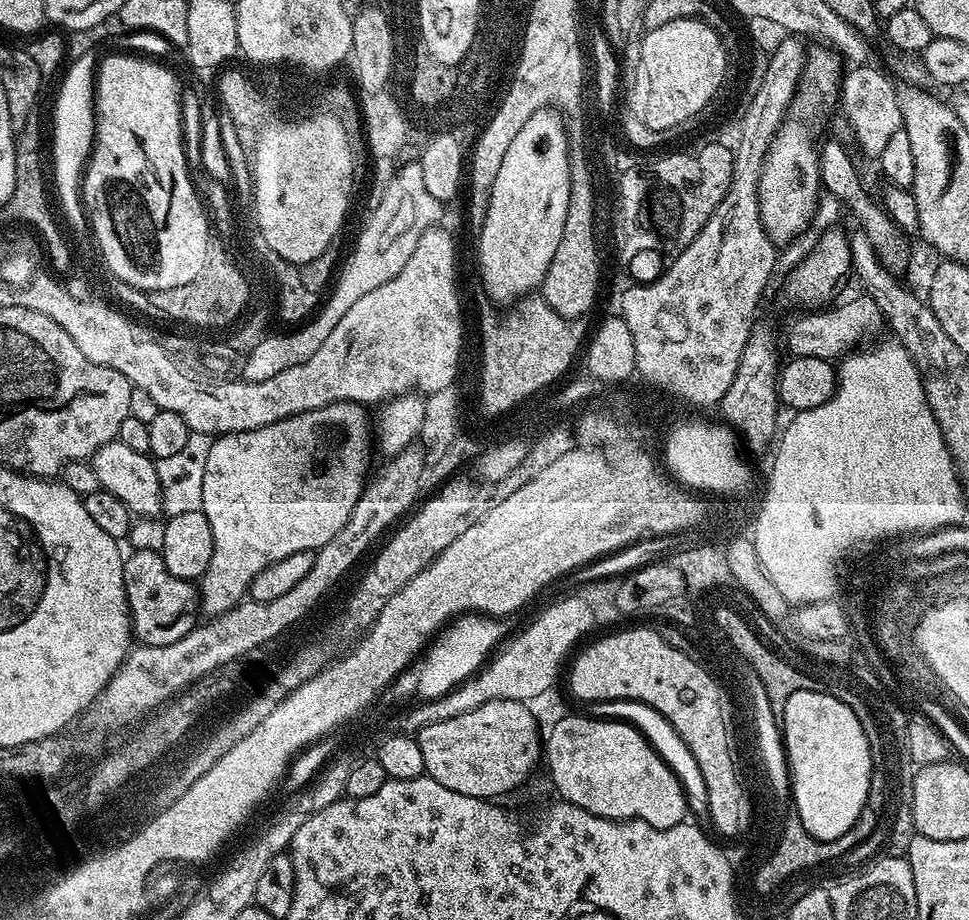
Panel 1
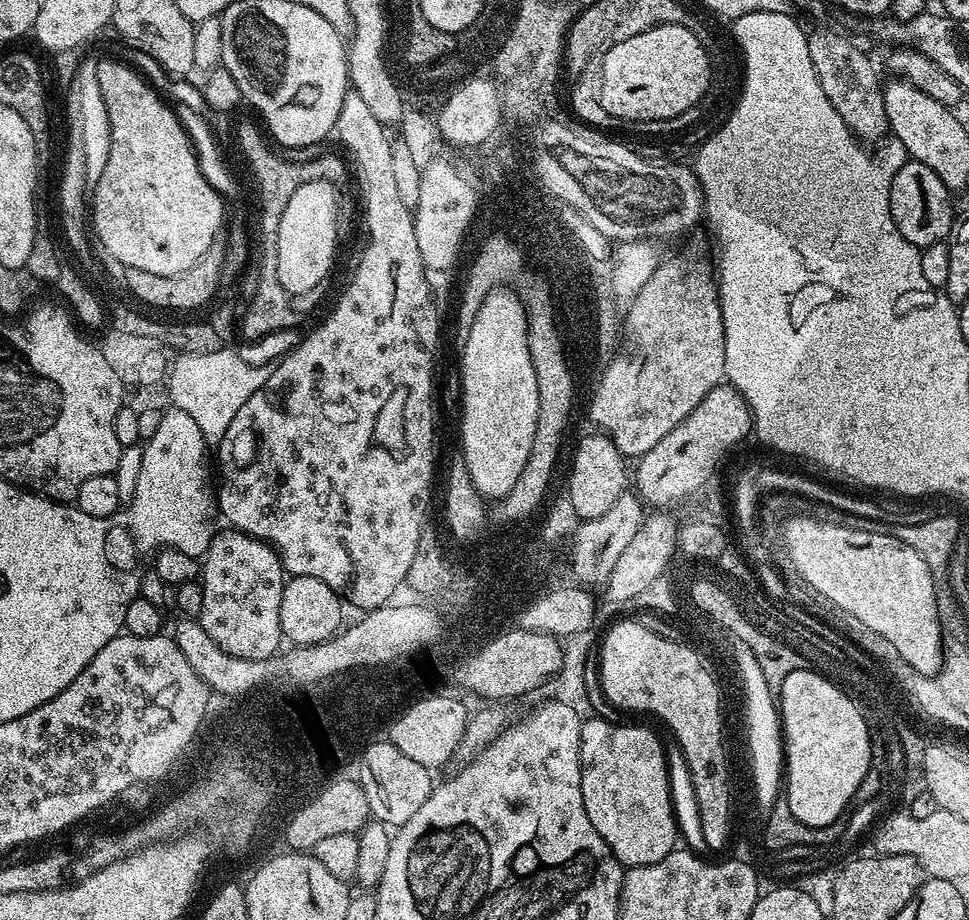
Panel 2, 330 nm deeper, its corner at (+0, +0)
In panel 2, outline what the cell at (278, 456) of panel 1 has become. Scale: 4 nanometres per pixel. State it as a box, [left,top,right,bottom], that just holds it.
[199,531,286,660]

